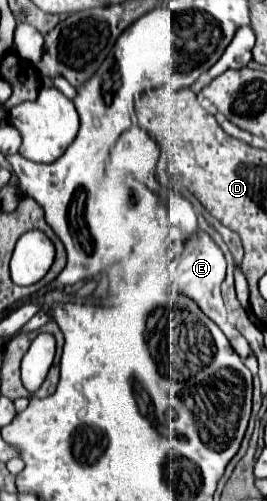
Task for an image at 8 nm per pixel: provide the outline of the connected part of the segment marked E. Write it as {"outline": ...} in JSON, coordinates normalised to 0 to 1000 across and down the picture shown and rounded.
{"outline":[[[738,463],[738,475],[708,479],[693,487],[685,507],[678,507],[678,587],[700,591],[700,595],[715,595],[723,603],[738,603],[738,611],[760,619],[760,627],[783,631],[843,663],[843,671],[865,683],[873,699],[903,715],[925,715],[940,707],[940,695],[933,695],[925,679],[910,675],[910,667],[880,651],[865,651],[850,643],[850,615],[843,615],[828,583],[820,583],[820,571],[828,571],[835,559],[843,559],[843,515],[835,515],[835,503],[790,479],[783,467]]]}

